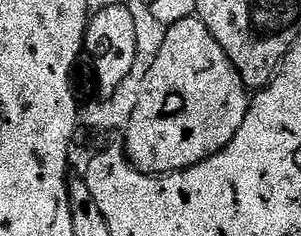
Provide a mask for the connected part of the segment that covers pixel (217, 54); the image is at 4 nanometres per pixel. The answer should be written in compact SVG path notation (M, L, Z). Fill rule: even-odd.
M199 16L178 20L167 27L161 50L146 68L148 75L140 86L140 95L135 95L132 118L126 127L126 153L137 170L143 174L171 174L173 170L184 170L217 154L234 140L238 128L242 128L242 120L246 120L250 90L240 79L240 73L226 56L222 44L214 40Z

